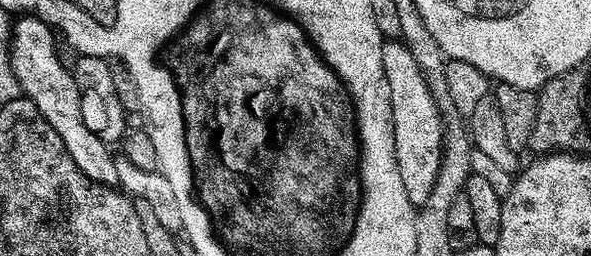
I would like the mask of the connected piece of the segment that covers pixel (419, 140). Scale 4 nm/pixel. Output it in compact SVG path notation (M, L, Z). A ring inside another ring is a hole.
M386 41L382 44L384 53L384 74L388 77L388 89L392 93L392 121L396 129L396 161L400 165L400 177L404 180L404 189L415 205L425 205L436 177L442 171L442 144L444 142L444 124L442 110L436 105L432 89L412 53L412 49L402 41Z

